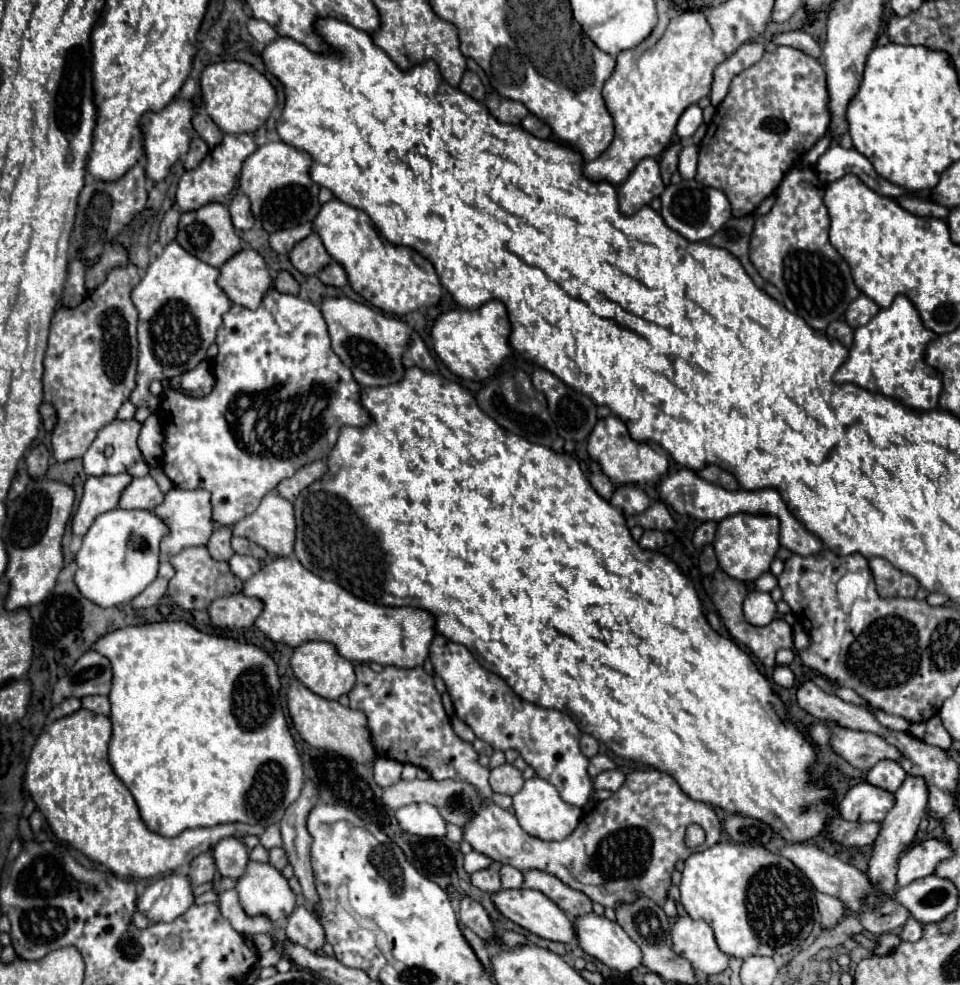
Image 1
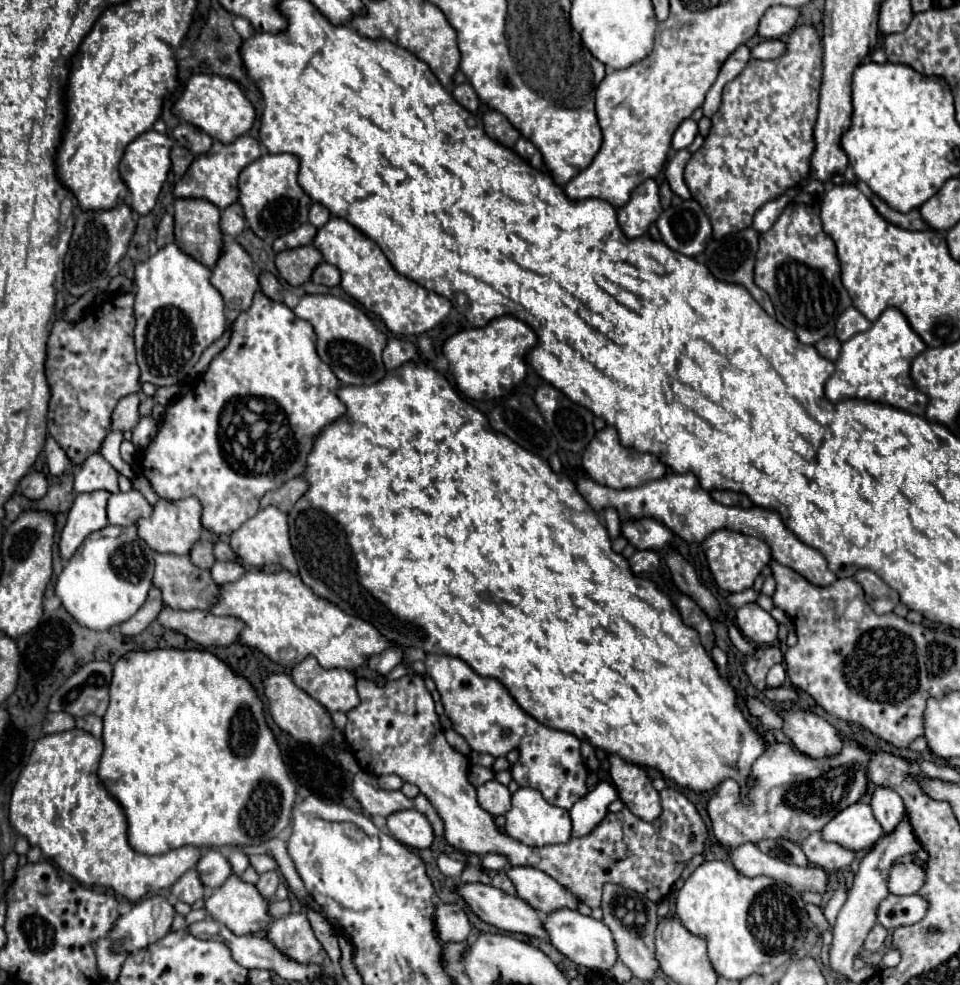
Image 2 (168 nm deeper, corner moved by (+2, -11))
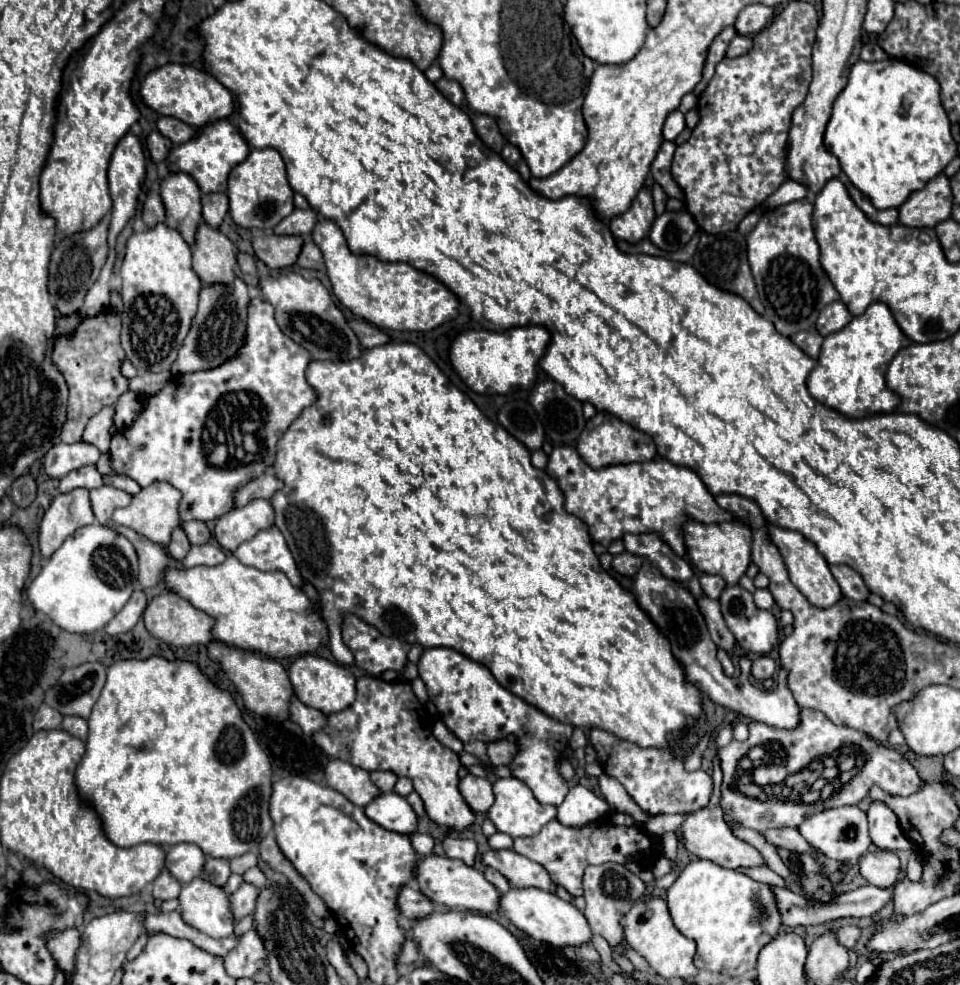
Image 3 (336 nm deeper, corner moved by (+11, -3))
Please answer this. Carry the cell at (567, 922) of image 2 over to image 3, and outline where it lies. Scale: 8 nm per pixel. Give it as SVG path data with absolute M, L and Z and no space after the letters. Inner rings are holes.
M509 888L509 892L499 896L499 912L503 912L509 918L509 922L517 926L521 932L529 934L535 940L549 942L553 946L579 946L583 942L589 942L593 934L581 910L561 900L553 892L537 888L521 888L521 890Z

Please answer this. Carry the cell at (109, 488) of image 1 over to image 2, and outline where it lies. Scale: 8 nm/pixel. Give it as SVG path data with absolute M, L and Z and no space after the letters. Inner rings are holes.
M106 490L76 496L68 514L68 522L60 536L60 554L64 560L68 560L74 554L74 550L78 550L78 546L90 532L102 530L108 524L106 518L108 498L110 492Z

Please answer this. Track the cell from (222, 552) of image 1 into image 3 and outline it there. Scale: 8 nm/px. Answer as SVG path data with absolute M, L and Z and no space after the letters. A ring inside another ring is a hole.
M177 528L177 530L173 530L173 534L171 534L171 542L169 542L169 546L167 546L167 552L169 552L169 556L175 558L175 560L183 560L183 558L187 556L187 552L189 552L189 546L191 546L191 544L189 544L185 532L183 532L181 528Z

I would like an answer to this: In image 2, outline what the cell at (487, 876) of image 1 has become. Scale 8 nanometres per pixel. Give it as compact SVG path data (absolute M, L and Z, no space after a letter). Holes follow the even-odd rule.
M468 866L468 868L462 872L460 880L462 880L462 884L476 884L476 882L480 882L480 884L490 884L490 882L492 882L490 876L488 876L480 866Z

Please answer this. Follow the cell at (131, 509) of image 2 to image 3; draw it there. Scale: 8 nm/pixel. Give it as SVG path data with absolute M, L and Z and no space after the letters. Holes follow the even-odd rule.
M101 486L97 490L91 490L89 498L91 498L93 514L95 514L99 524L111 522L113 510L117 510L121 506L127 506L131 502L131 494L127 494L123 490L117 490L113 486Z

